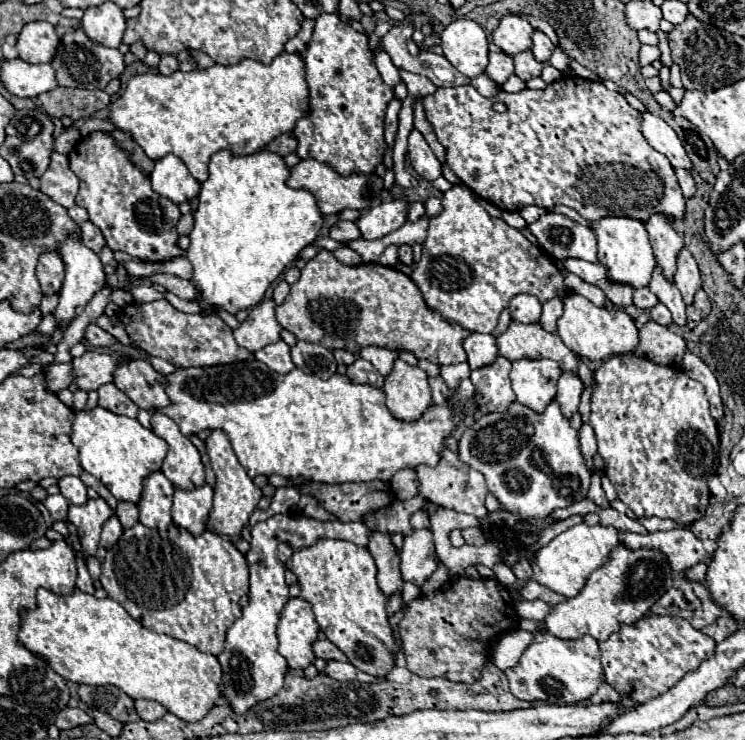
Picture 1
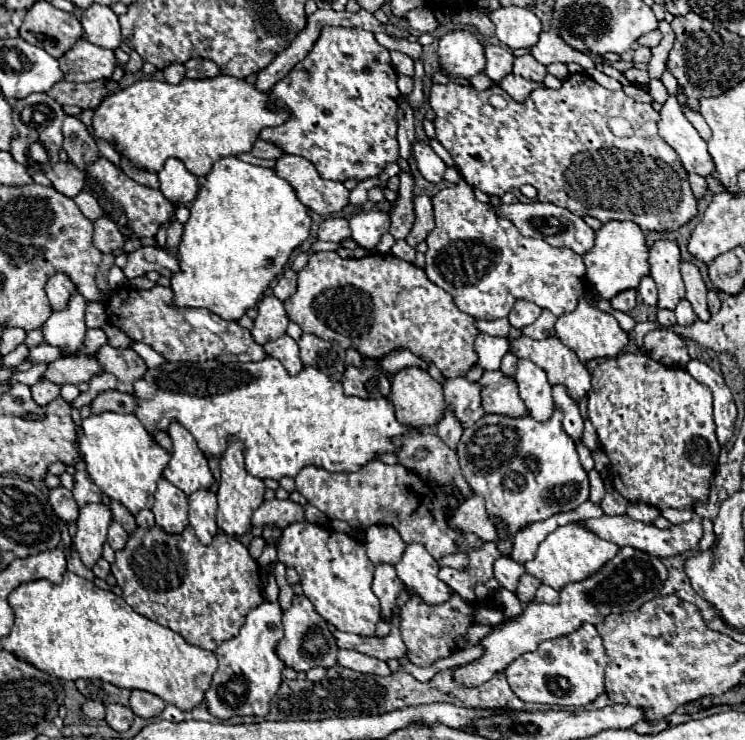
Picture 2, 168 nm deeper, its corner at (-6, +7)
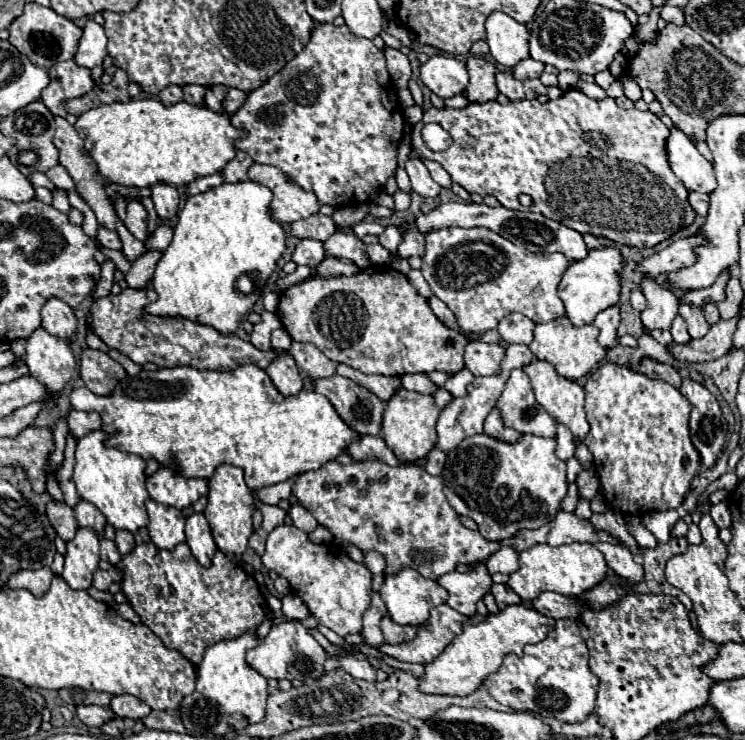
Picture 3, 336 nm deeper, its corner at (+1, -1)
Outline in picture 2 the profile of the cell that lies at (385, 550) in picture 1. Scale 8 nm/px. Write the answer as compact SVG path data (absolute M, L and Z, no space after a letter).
M379 564L375 568L375 578L373 578L373 592L381 602L381 618L389 620L395 610L395 600L401 592L403 584L397 578L397 572L391 564Z

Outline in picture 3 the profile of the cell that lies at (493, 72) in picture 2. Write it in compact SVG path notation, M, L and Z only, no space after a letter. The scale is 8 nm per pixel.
M472 56L466 60L466 68L470 74L470 84L466 88L466 98L470 102L488 102L496 100L496 64L486 60L484 56Z

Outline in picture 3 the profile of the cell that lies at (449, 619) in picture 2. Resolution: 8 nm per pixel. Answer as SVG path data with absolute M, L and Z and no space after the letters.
M390 616L382 618L382 632L384 632L384 642L388 644L402 644L402 642L412 642L418 634L420 626L400 626L396 624Z

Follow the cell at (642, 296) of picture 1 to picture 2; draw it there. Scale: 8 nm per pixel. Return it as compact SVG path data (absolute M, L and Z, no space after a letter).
M645 276L641 280L637 292L641 294L643 304L647 304L647 306L655 306L657 304L657 288L655 288L655 282L651 280L651 276Z

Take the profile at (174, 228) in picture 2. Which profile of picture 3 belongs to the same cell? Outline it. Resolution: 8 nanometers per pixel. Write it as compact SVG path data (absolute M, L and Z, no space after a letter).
M148 250L140 260L136 260L130 268L130 272L126 274L126 282L130 288L144 288L144 284L148 284L154 276L154 268L160 260L162 252L158 250Z

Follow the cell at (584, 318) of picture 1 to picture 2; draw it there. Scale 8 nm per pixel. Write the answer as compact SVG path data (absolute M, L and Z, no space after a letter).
M581 298L577 308L573 312L561 314L555 322L553 336L559 338L565 346L569 346L581 362L593 360L593 358L607 358L607 356L617 356L623 352L623 348L629 342L629 336L619 328L619 322L609 314L599 310L589 298Z

